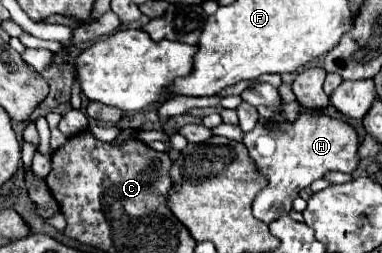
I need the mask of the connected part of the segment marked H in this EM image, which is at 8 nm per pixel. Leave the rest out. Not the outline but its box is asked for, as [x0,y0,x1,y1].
[243,113,359,223]

